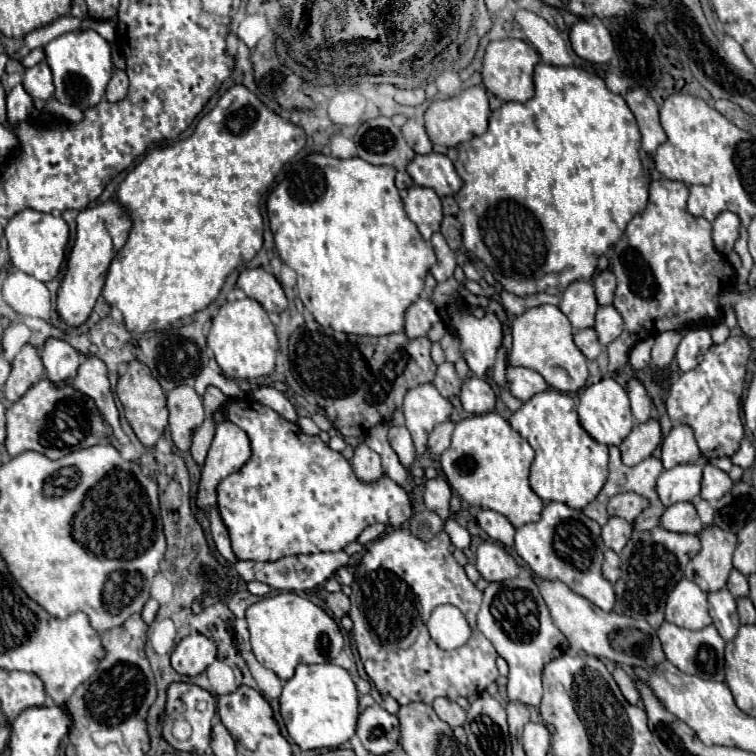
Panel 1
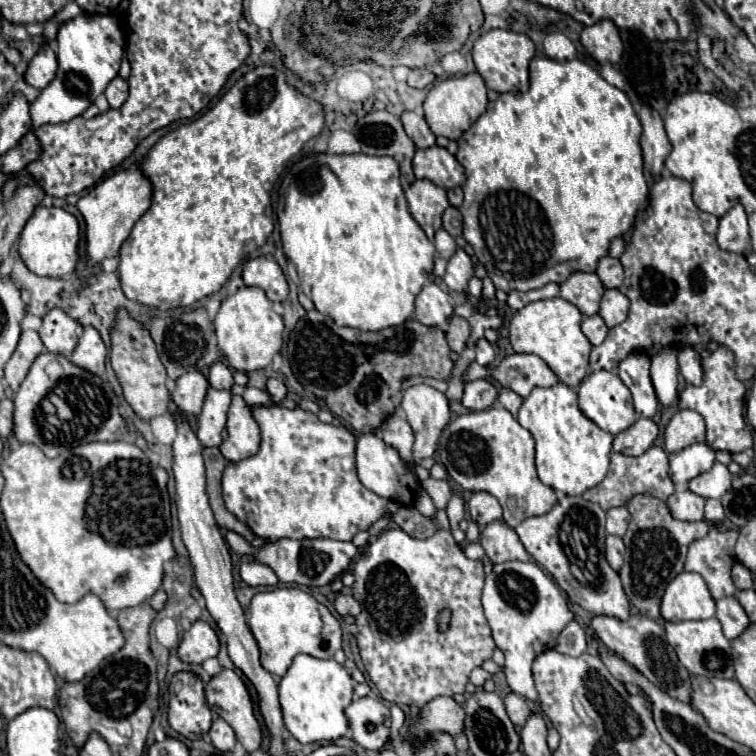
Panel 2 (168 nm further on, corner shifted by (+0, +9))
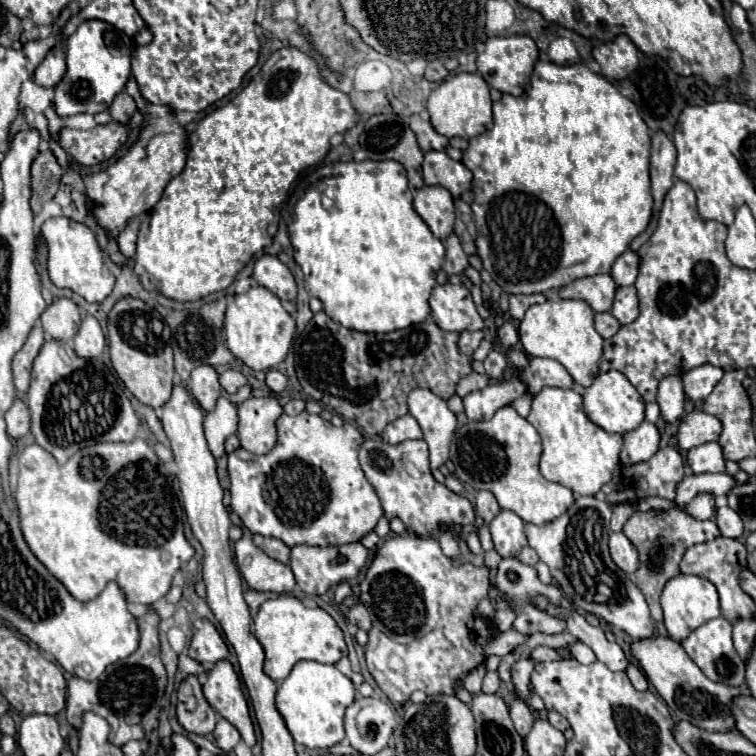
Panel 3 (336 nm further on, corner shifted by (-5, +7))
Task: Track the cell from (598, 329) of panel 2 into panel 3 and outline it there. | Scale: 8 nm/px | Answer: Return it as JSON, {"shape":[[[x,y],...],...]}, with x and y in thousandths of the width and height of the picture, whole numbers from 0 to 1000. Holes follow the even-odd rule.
{"shape":[[[807,413],[788,415],[786,426],[788,426],[788,437],[791,437],[791,442],[796,447],[810,447],[817,439],[817,434],[820,434],[820,426]]]}

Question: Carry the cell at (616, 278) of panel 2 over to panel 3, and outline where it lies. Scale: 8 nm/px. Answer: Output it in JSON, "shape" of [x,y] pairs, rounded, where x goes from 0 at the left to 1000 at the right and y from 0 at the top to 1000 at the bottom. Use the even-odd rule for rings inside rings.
{"shape":[[[828,331],[823,339],[815,341],[815,347],[810,349],[807,365],[812,368],[815,378],[833,378],[841,373],[844,365],[844,354],[847,354],[847,339],[839,331]]]}

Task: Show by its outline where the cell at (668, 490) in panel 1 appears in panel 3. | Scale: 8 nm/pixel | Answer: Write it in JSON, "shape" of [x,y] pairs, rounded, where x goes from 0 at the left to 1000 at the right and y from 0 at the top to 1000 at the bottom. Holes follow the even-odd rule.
{"shape":[[[934,585],[931,590],[921,590],[910,595],[910,616],[918,627],[929,624],[958,624],[958,603],[955,590],[950,585]]]}

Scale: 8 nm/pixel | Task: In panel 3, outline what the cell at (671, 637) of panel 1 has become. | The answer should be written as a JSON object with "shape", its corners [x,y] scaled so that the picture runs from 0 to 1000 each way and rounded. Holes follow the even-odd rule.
{"shape":[[[950,815],[944,820],[937,820],[934,825],[923,828],[905,849],[902,849],[905,860],[910,862],[910,868],[921,876],[921,881],[944,902],[955,902],[963,907],[981,907],[984,905],[984,876],[981,870],[974,865],[971,852],[968,852],[968,825]]]}

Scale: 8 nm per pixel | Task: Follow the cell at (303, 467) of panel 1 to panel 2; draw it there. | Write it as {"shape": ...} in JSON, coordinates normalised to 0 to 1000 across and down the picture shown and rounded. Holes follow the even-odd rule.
{"shape":[[[335,537],[332,548],[343,556],[345,566],[345,590],[343,598],[332,606],[324,606],[311,614],[300,614],[295,624],[295,661],[306,680],[313,683],[321,693],[348,709],[356,717],[372,712],[440,712],[440,714],[464,714],[472,704],[485,701],[496,688],[509,683],[515,659],[504,659],[488,646],[483,646],[470,624],[470,579],[456,566],[440,566],[427,561],[417,548],[398,540],[382,542],[374,537]]]}

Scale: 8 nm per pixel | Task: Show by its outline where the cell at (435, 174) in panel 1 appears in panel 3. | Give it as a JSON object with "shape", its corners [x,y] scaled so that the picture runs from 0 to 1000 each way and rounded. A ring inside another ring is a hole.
{"shape":[[[569,198],[561,204],[561,243],[566,246],[585,246],[601,262],[608,262],[614,251],[622,249],[624,228],[611,217],[598,212],[590,201]]]}

